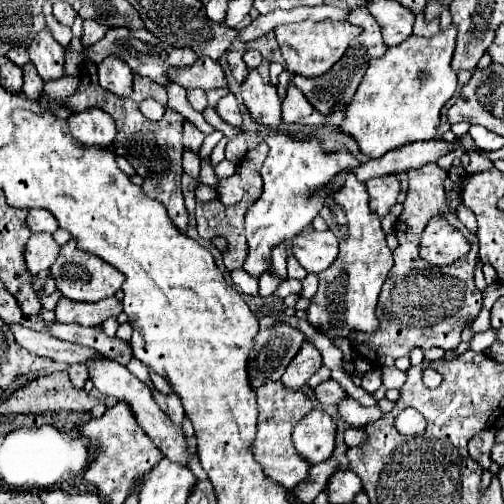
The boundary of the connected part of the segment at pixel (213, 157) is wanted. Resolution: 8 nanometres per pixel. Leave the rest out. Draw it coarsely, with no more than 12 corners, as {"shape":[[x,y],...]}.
{"shape":[[223,137],[209,156],[212,167],[225,159],[228,139]]}

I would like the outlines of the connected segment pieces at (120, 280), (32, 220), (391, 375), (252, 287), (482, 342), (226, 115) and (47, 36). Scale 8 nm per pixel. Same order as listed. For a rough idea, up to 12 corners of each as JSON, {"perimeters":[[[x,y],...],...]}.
{"perimeters":[[[70,238],[50,268],[62,296],[98,302],[124,274]],[[32,208],[26,224],[32,232],[58,230],[56,218],[44,208]],[[396,366],[382,370],[386,388],[402,388],[406,372]],[[232,270],[232,282],[242,294],[258,296],[258,280],[246,270]],[[496,330],[474,334],[470,348],[484,352],[496,341]],[[234,94],[224,96],[218,114],[232,126],[242,126]],[[50,28],[38,32],[28,54],[44,80],[64,76],[64,48]]]}

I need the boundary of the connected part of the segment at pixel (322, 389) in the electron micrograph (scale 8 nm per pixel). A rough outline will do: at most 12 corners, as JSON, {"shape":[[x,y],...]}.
{"shape":[[336,380],[316,386],[322,404],[340,404],[348,394]]}

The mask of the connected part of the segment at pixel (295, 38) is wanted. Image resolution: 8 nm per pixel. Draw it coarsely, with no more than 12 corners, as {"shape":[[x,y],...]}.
{"shape":[[350,22],[274,28],[286,70],[324,76],[362,28]]}

